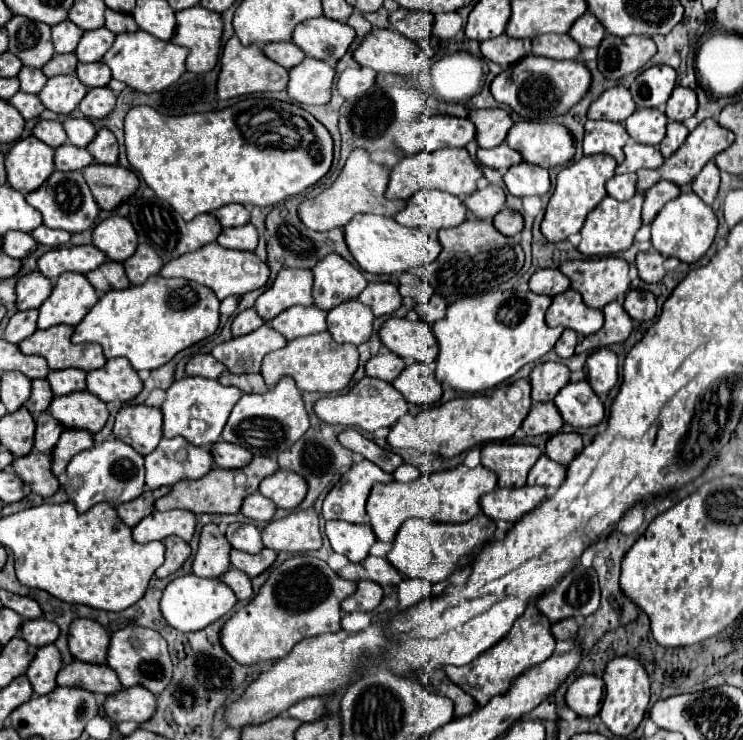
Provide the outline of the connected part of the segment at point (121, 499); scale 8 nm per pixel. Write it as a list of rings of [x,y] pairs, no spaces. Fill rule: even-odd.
[[[109,438],[89,450],[75,454],[71,458],[65,474],[67,474],[65,492],[67,492],[69,500],[77,506],[79,512],[87,512],[99,502],[107,502],[111,506],[131,502],[131,500],[139,498],[145,488],[143,456],[117,438]]]

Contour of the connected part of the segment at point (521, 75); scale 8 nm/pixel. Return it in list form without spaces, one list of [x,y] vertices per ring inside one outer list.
[[[529,54],[517,64],[505,68],[491,82],[491,94],[499,104],[509,106],[525,120],[547,122],[553,120],[555,116],[559,118],[567,114],[579,100],[583,100],[583,96],[589,90],[589,84],[591,84],[591,72],[579,60],[563,62],[563,60],[551,60],[551,58]]]

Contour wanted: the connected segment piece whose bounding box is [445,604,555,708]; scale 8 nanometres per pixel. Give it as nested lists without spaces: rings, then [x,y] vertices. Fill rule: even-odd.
[[[531,604],[531,608],[527,608],[527,612],[515,620],[511,632],[499,642],[495,644],[495,648],[489,648],[487,652],[483,652],[483,656],[475,658],[471,664],[461,666],[461,668],[445,668],[447,676],[459,686],[463,688],[467,694],[473,696],[473,700],[477,702],[477,706],[485,706],[493,696],[499,696],[501,692],[505,694],[511,686],[511,682],[523,674],[527,668],[541,664],[543,660],[547,660],[553,650],[555,650],[555,638],[551,636],[551,624],[547,624],[547,620],[543,620],[543,616],[539,616],[539,610],[535,608],[535,604]]]

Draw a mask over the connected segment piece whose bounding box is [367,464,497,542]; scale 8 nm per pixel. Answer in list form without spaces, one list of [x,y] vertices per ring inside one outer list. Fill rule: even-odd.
[[[465,464],[435,472],[429,476],[421,476],[415,482],[389,482],[389,484],[375,484],[369,498],[367,498],[367,514],[371,520],[371,528],[381,542],[391,542],[399,530],[399,526],[407,518],[427,518],[433,522],[467,522],[475,514],[481,512],[479,498],[497,486],[497,476],[483,468],[467,468]]]

